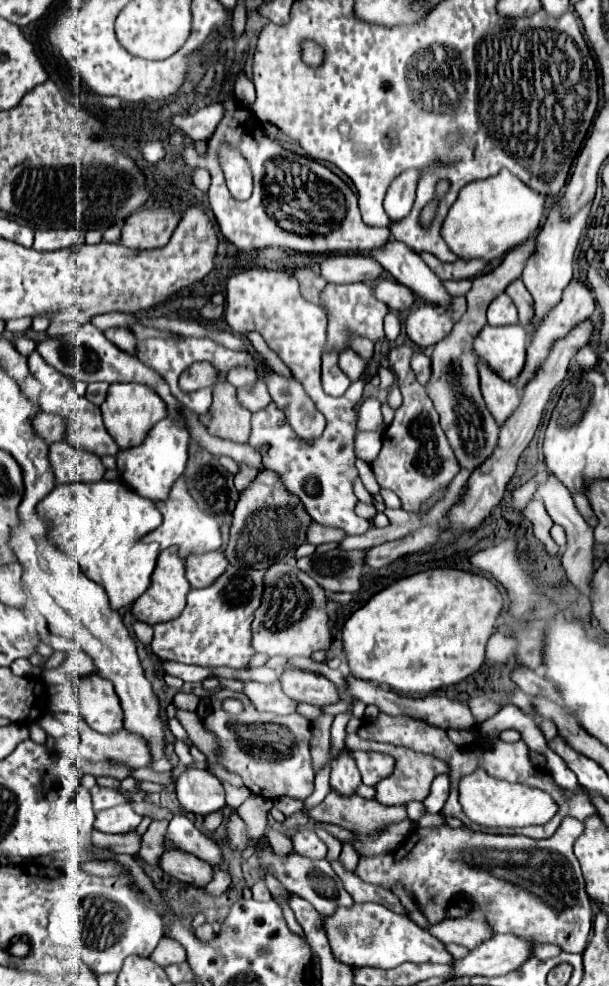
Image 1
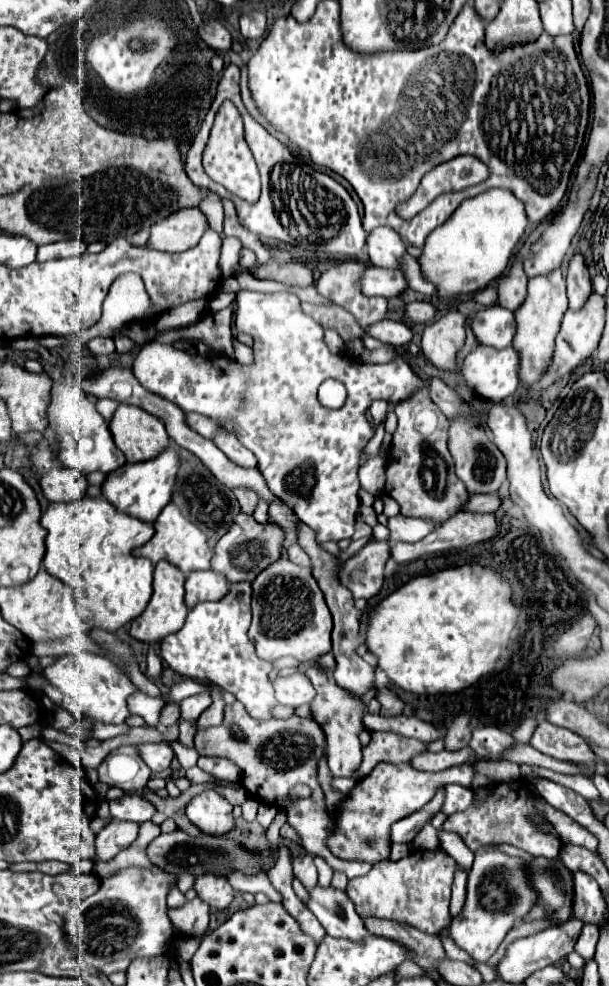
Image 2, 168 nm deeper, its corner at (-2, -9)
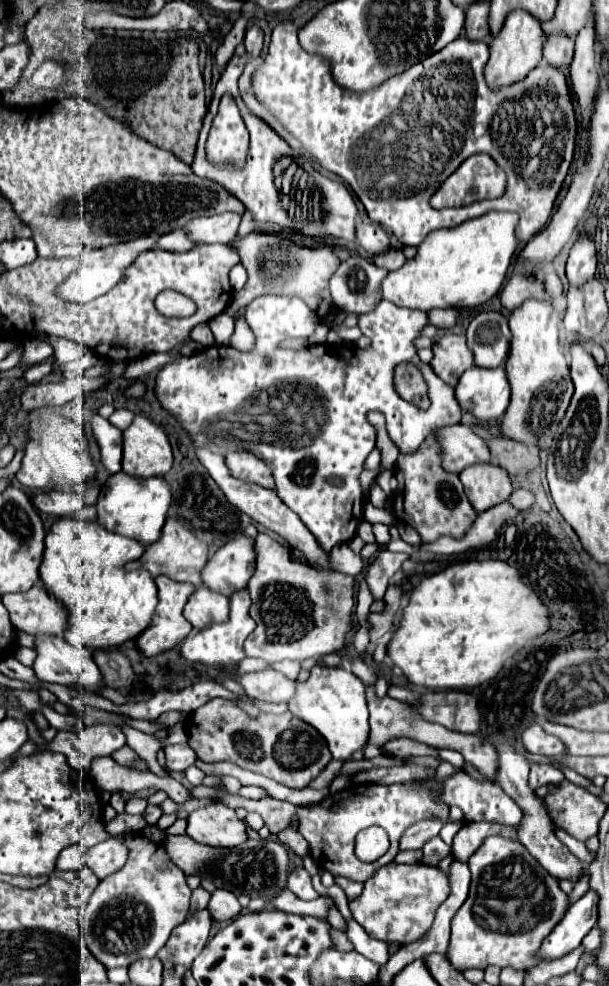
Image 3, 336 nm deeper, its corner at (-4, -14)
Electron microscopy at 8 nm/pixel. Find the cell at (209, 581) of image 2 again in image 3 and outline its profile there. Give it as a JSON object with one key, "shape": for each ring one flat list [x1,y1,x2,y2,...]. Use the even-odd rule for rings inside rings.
{"shape":[[202,586,192,594,188,604,184,606,184,616,196,630,204,630,210,624,226,622,228,606,230,600,224,594,216,594,206,586]]}

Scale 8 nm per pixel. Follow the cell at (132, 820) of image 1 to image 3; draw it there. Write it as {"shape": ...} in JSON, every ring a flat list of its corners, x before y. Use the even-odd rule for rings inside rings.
{"shape":[[112,836,86,852,86,866,102,880,108,874,120,870,126,864,128,858,128,848,122,844,120,838]]}

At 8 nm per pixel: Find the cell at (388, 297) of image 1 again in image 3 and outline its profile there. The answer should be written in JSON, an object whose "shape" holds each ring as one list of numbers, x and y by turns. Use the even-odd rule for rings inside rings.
{"shape":[[446,308,446,310,430,310,430,324,442,328,442,330,448,330,456,324,460,312,456,308]]}

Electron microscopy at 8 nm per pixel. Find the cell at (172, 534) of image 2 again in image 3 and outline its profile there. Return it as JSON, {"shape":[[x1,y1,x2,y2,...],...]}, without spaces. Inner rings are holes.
{"shape":[[166,520,160,540,156,544,148,544,142,558,138,562,130,564,128,568,130,570,146,568,152,572,152,578,158,578,160,574,164,574,176,582,190,582,194,586,202,586,200,572,202,572,206,560,208,560,208,544,200,542,192,532,184,530,184,526,180,526,180,522]]}

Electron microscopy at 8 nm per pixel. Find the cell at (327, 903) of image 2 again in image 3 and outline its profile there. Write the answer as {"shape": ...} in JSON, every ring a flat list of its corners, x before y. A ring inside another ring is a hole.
{"shape":[[350,920,348,922,348,938,350,942,354,944,356,952,360,952,362,956,366,956,368,960,384,966,390,958,390,950,388,950,388,944,386,942,380,942,372,936,366,934,366,930,356,922,356,920]]}

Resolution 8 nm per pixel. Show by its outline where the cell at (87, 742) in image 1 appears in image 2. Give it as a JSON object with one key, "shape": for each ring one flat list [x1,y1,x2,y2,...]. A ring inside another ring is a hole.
{"shape":[[144,743,144,745,136,745,136,751,140,755,140,759,152,769,152,773,164,771,170,767,170,761,174,759,172,749,168,747,168,743]]}

